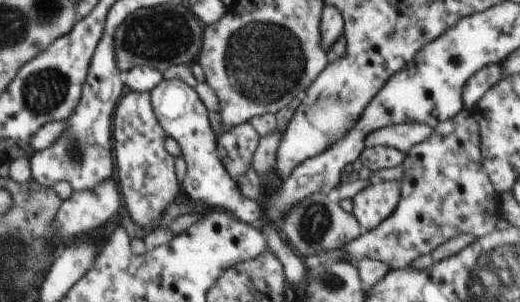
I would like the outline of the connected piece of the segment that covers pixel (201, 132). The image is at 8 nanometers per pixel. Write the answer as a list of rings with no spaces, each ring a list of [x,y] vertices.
[[[164,78],[153,90],[150,90],[150,97],[159,124],[169,137],[179,143],[187,164],[187,173],[181,185],[184,196],[199,199],[215,208],[225,208],[244,223],[253,224],[261,220],[259,204],[240,191],[238,181],[230,177],[219,158],[218,139],[209,123],[209,111],[198,97],[197,91],[182,80]]]

